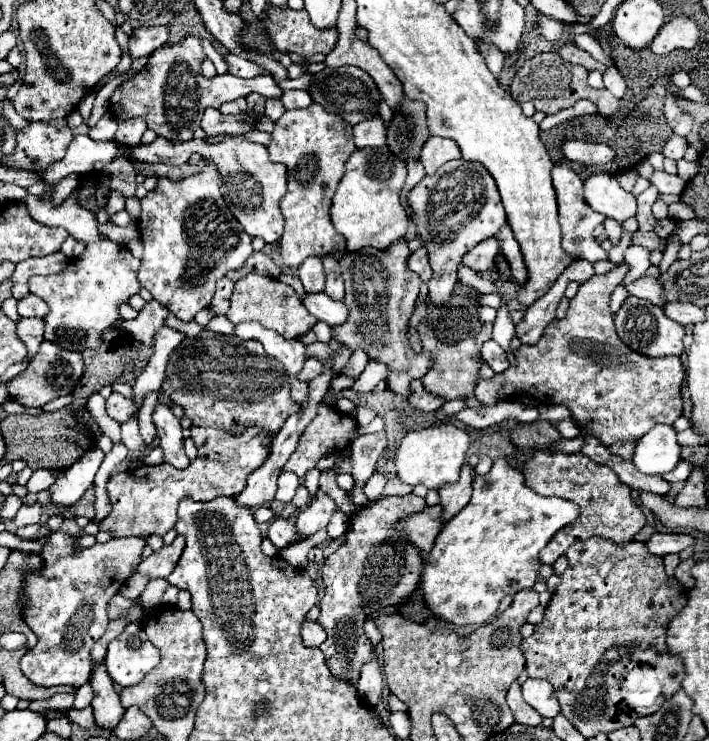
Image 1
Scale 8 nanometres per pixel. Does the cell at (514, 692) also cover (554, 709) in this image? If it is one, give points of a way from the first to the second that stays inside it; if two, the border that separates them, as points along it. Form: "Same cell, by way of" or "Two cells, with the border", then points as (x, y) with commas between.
Two cells, with the border (521, 686), (524, 700), (543, 718)

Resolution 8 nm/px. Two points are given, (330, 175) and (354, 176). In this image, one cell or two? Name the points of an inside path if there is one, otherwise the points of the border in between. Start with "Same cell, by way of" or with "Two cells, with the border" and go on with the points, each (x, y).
Two cells, with the border (345, 250), (345, 238), (335, 229), (334, 223), (331, 221), (330, 210), (336, 188), (344, 175), (347, 159), (350, 159), (350, 156), (357, 149)

